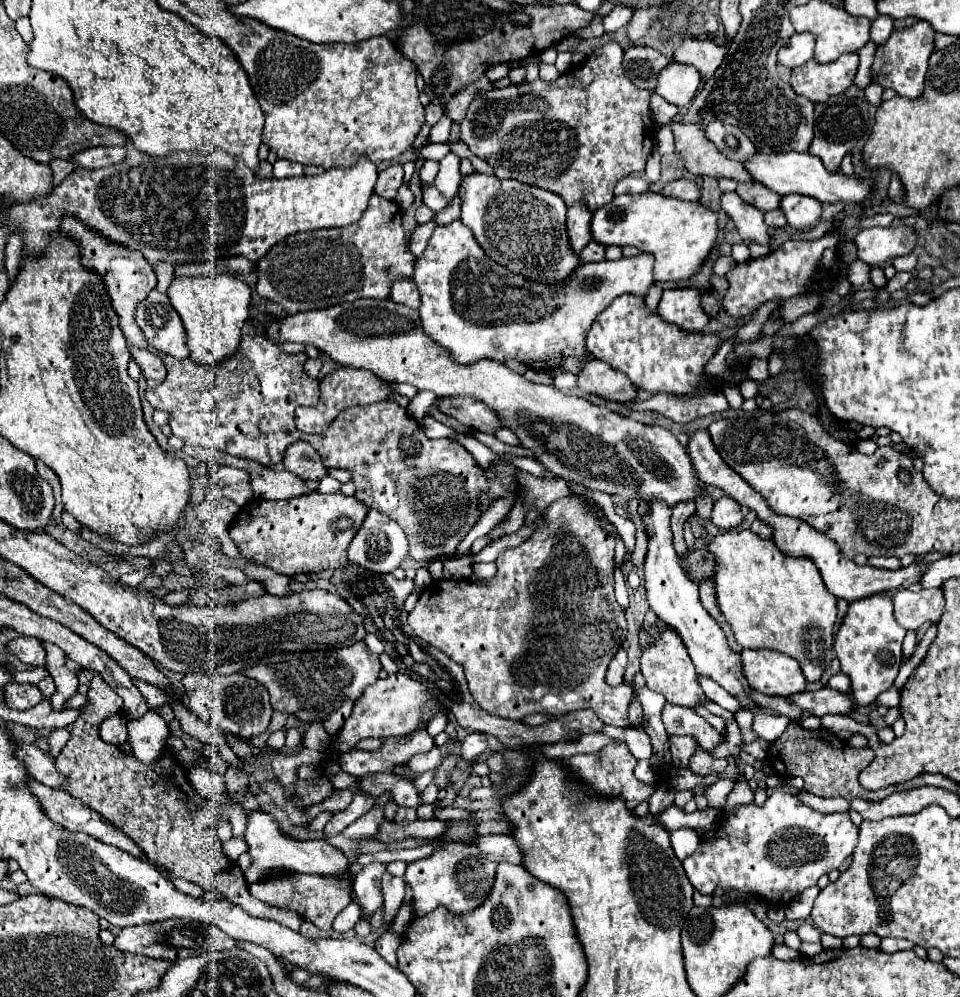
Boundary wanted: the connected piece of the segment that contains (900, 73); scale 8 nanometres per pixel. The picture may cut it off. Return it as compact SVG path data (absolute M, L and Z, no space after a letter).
M916 22L906 30L894 30L890 40L876 50L876 58L872 64L872 82L882 88L892 88L900 96L916 100L924 92L924 76L928 70L930 54L934 52L934 30L928 22Z

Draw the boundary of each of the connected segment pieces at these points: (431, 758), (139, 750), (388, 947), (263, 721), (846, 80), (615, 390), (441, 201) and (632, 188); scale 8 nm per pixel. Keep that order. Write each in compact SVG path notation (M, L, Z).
M434 746L428 754L420 754L420 756L412 758L412 760L408 760L408 768L410 768L410 770L414 770L416 774L424 774L424 772L428 772L428 770L438 768L438 766L440 766L440 762L442 762L440 750Z
M146 712L142 718L128 722L126 742L132 746L132 752L142 762L152 762L170 736L168 724L156 712Z
M392 930L380 934L380 938L376 940L376 948L380 950L380 954L384 954L386 962L390 962L392 966L396 966L396 950L400 946L400 940L402 938L398 934L394 934Z
M186 674L182 684L188 696L188 710L208 726L246 740L262 734L268 728L268 722L272 718L272 706L268 690L260 682L244 674L216 678L210 678L206 674Z
M844 54L828 64L808 60L792 70L790 86L796 94L806 96L812 102L826 102L830 96L836 96L852 86L856 68L858 54Z
M590 360L584 364L578 374L578 388L614 402L632 402L638 396L638 388L622 372L602 360Z
M428 186L428 188L422 188L422 202L434 210L434 212L440 212L444 208L450 206L450 200L446 200L434 186Z
M626 176L618 182L616 186L616 194L638 194L638 192L646 192L650 186L650 182L646 182L640 176Z

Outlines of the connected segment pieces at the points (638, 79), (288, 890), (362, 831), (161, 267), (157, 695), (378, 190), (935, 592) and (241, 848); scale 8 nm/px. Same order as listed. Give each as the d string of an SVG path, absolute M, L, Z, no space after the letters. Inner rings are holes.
M632 46L630 50L624 52L624 68L628 78L644 90L654 90L656 88L656 76L658 72L668 66L668 58L646 46Z
M290 874L284 880L278 882L278 878L264 878L262 882L250 884L250 894L258 900L278 906L296 910L300 916L310 920L320 930L330 930L332 920L340 910L344 910L350 904L350 890L352 890L352 876L348 876L348 882L340 882L340 878L320 878L320 876L308 876L308 874Z
M376 798L376 808L372 808L368 814L364 814L362 818L358 818L354 824L350 824L341 834L345 838L359 839L362 836L374 836L378 832L378 824L384 818L382 816L382 808L386 806L386 802L390 802L390 798Z
M158 262L154 266L154 270L156 270L156 276L158 276L158 286L156 288L166 294L170 284L172 284L172 280L174 280L174 266L166 264L166 262Z
M134 680L134 684L140 690L140 694L144 696L144 700L146 700L146 704L148 704L150 710L162 708L168 702L168 696L164 692L160 692L160 688L148 686L148 682L142 682L142 680Z
M390 166L386 170L382 170L378 174L378 182L374 188L374 194L386 198L386 200L394 200L398 188L402 186L402 178L404 178L404 170L402 166Z
M900 588L894 594L894 618L904 630L918 630L924 622L938 622L944 612L944 592L942 588L926 588L926 590L904 590Z
M232 838L232 840L228 840L228 842L224 842L222 844L222 852L228 856L228 858L232 858L232 860L236 860L242 852L246 852L248 850L248 846L246 846L246 842L242 840L242 838Z

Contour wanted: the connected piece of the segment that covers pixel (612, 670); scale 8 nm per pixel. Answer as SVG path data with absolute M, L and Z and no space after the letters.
M620 648L620 650L616 652L616 656L612 658L612 662L610 662L610 666L608 666L608 672L606 672L606 682L608 682L610 686L618 686L618 684L624 682L624 668L626 668L626 662L628 662L626 650Z

